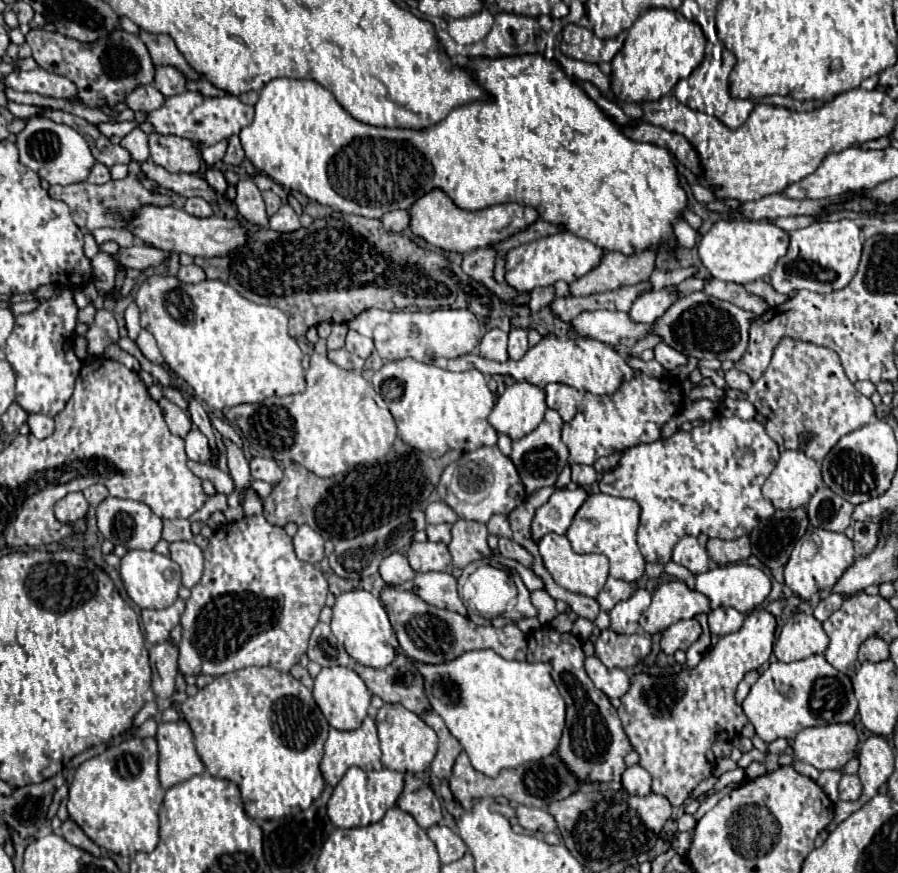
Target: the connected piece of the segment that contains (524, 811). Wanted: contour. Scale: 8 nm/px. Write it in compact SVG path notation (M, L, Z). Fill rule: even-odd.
M518 806L518 822L530 832L554 832L556 830L556 820L550 816L548 810L540 808L528 808L528 806Z

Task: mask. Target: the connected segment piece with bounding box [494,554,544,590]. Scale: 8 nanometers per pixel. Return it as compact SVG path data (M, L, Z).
M494 554L494 560L500 562L500 564L504 564L504 566L508 566L508 568L514 568L514 570L520 574L520 578L522 578L522 582L526 584L528 590L542 590L542 588L544 588L544 580L538 578L530 568L524 568L522 564L518 564L518 562L514 562L514 560L506 560L506 558L502 558L500 554Z

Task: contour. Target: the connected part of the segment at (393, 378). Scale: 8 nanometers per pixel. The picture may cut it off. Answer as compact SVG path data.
M406 358L386 362L374 372L372 384L376 402L388 408L396 420L400 440L426 456L440 458L448 450L468 452L480 446L494 446L498 440L496 430L488 422L488 414L494 408L494 396L488 390L484 374L478 370L456 374Z

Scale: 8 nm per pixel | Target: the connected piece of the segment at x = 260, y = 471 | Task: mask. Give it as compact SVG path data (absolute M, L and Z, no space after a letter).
M252 458L250 470L254 480L264 480L270 484L278 484L282 480L282 470L272 458Z

